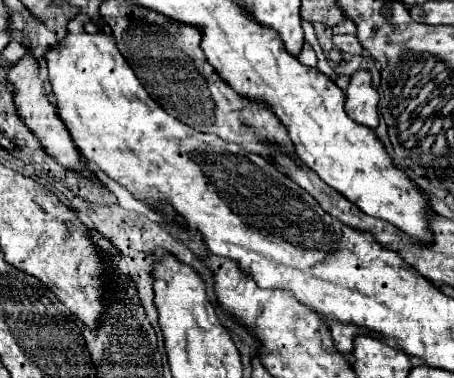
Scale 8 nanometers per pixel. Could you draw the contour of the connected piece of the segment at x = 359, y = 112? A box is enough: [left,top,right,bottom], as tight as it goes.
[346,71,378,129]

